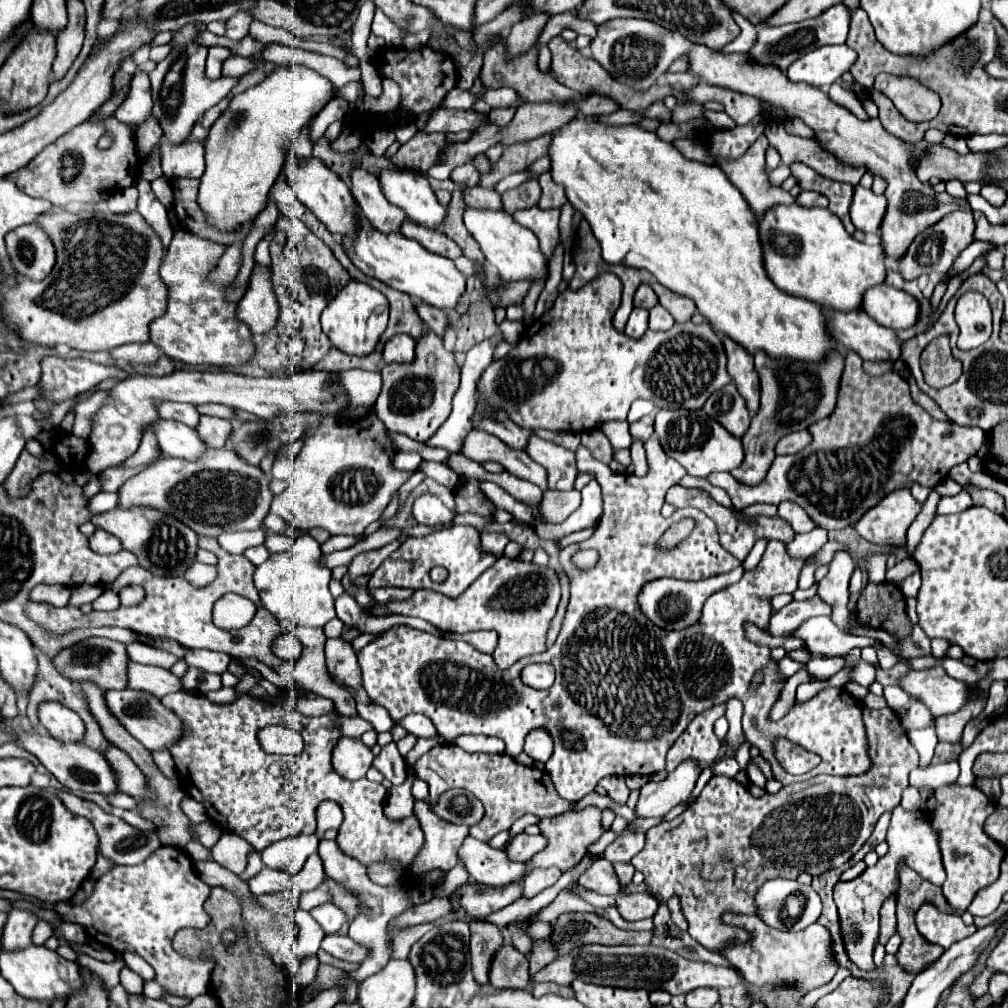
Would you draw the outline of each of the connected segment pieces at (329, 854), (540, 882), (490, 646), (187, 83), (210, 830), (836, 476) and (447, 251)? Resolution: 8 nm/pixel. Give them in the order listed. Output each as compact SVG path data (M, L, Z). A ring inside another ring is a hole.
M319 839L319 855L323 859L323 865L325 865L325 873L327 877L331 877L337 885L341 885L345 891L349 891L353 897L359 899L359 903L365 903L361 907L361 911L357 913L357 919L349 925L349 937L355 937L355 941L361 941L365 945L369 945L369 949L373 949L373 957L369 957L367 963L363 963L359 969L351 971L349 977L353 977L357 983L361 983L363 979L367 979L369 975L377 973L389 959L391 959L391 939L387 935L387 923L393 918L412 905L411 891L405 889L405 887L381 887L381 885L373 885L373 881L369 881L369 877L365 877L365 867L345 855L337 841L331 841L331 839Z
M557 867L531 869L531 875L525 879L525 897L533 897L533 895L541 893L543 889L551 887L561 875L563 875L563 873L561 873L561 869L557 869Z
M471 631L471 633L465 633L465 635L445 633L445 637L461 639L461 641L473 645L477 651L487 653L487 655L491 655L495 651L495 647L497 647L497 633L493 633L493 631Z
M187 25L179 31L179 35L175 35L175 39L171 41L175 47L171 51L171 55L157 63L157 69L153 69L149 73L151 79L151 95L153 95L153 109L151 115L157 119L157 123L163 129L163 137L171 143L171 145L179 145L185 143L191 135L191 129L195 125L195 121L213 105L217 105L223 97L229 95L229 91L237 85L239 79L235 77L219 77L217 81L207 79L205 75L205 59L207 59L207 47L195 45L193 43L193 33L197 25Z
M205 821L205 823L197 825L195 827L195 833L197 833L199 843L203 847L207 847L207 849L211 849L217 843L217 839L221 837L221 831L219 831L219 827L213 821Z
M849 351L845 359L845 371L841 377L839 401L835 405L835 411L829 417L809 427L809 431L813 433L811 445L807 445L803 451L795 455L779 455L773 461L761 485L749 487L745 483L739 483L731 473L711 473L707 477L709 483L725 489L737 509L745 509L747 505L755 505L755 503L779 505L781 501L793 501L799 507L803 507L819 527L829 531L829 529L845 529L849 525L855 525L865 511L877 505L877 501L881 501L885 495L889 495L895 489L911 487L913 481L921 481L921 485L935 487L939 481L945 479L947 471L953 465L965 463L969 457L977 455L985 439L985 433L981 427L961 427L953 421L933 419L923 407L919 407L911 399L909 385L897 371L871 377L863 371L861 365L863 365L863 359L857 353ZM947 431L951 431L953 435L945 437Z
M405 219L401 223L401 233L405 233L405 237L413 237L415 241L421 241L421 245L425 245L425 249L429 249L431 253L437 253L437 255L443 255L449 259L461 257L459 245L453 239L449 239L443 231L429 229L429 227L417 225L415 221Z

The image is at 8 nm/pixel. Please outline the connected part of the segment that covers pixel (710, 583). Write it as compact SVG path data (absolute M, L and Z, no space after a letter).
M743 565L735 567L733 571L729 573L723 573L723 575L715 575L715 577L709 577L709 579L703 579L703 581L677 581L677 579L657 579L657 581L651 581L643 591L641 591L641 597L639 597L639 605L643 609L643 613L655 623L655 625L661 625L663 629L685 629L689 625L693 625L697 621L697 617L701 615L701 609L703 609L703 603L709 595L713 595L717 589L725 589L729 587L731 583L737 583L743 575Z

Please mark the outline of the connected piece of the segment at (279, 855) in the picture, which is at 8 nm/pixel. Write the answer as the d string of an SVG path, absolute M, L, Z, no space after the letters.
M317 835L287 837L263 849L261 859L263 859L263 867L297 875L303 869L309 855L313 855L315 851L317 851Z

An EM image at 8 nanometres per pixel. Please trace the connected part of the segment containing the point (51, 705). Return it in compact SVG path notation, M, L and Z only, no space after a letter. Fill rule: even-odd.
M57 701L39 703L37 717L47 733L61 741L81 741L85 733L85 725L79 715Z

